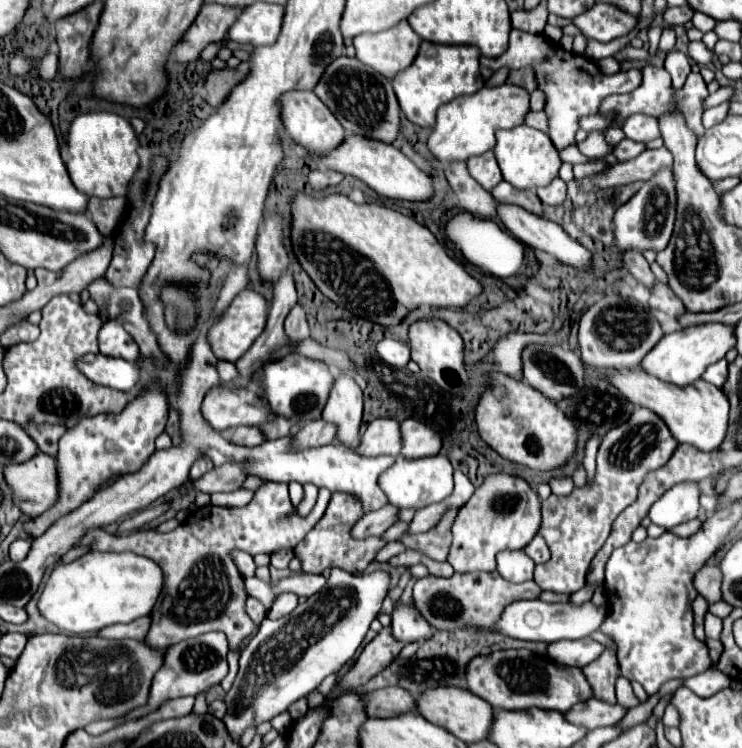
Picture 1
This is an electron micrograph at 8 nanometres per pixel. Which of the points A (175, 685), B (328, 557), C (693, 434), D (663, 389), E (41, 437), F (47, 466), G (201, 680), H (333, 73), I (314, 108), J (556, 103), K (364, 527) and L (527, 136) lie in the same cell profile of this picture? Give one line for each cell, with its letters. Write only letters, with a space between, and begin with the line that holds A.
A G
B
C D
E
F
H
I
J
K
L

